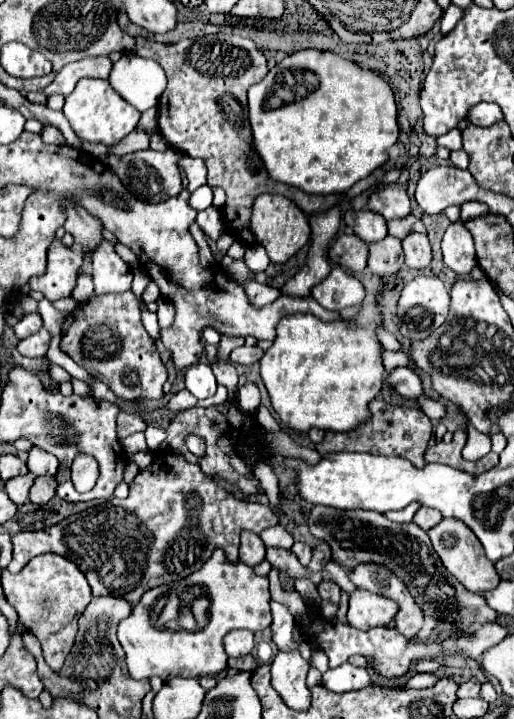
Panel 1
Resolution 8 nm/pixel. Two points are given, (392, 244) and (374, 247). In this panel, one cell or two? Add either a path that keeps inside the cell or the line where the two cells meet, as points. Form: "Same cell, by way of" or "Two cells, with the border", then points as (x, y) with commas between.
Same cell, by way of (383, 244)

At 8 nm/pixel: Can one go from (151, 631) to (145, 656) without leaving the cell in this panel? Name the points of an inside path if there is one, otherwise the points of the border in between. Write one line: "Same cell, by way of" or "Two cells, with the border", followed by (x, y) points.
Same cell, by way of (145, 644)

